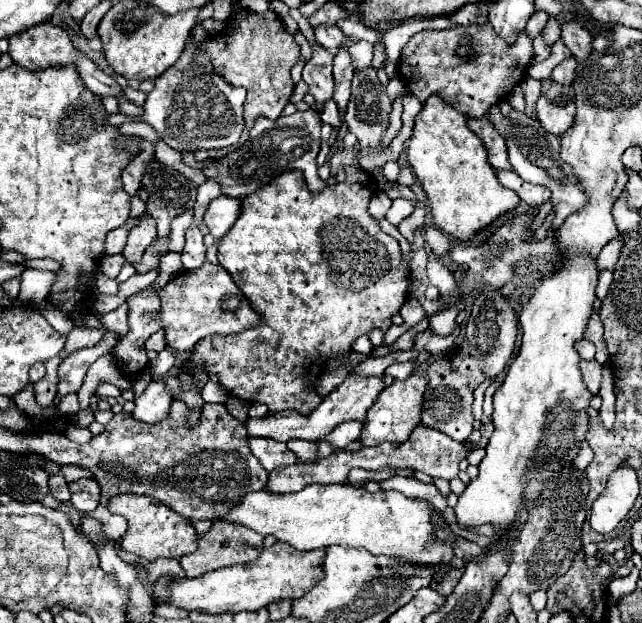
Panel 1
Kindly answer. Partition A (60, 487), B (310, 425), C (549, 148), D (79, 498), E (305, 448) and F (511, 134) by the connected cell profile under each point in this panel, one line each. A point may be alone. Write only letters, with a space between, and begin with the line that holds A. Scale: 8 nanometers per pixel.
A
B
C F
D
E

